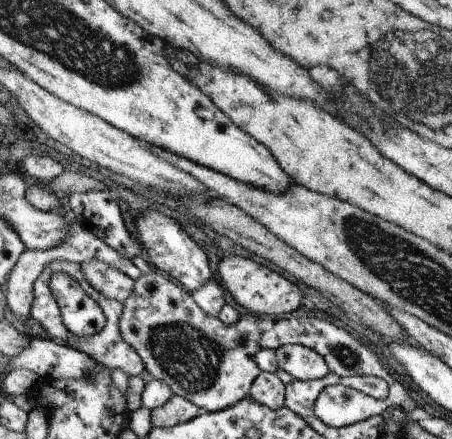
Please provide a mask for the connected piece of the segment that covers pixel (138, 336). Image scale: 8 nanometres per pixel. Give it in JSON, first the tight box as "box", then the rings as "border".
{"box":[120,272,265,412],"border":[[[159,272],[142,274],[134,281],[131,296],[124,302],[124,314],[120,318],[121,336],[133,350],[144,359],[147,372],[157,380],[165,382],[175,395],[182,396],[207,412],[228,409],[236,405],[243,398],[250,396],[252,384],[261,374],[261,369],[255,362],[255,355],[259,352],[265,332],[261,334],[257,326],[257,316],[240,313],[239,322],[228,324],[221,319],[209,316],[207,312],[197,306],[196,300],[191,298],[181,286],[173,284]]]}

